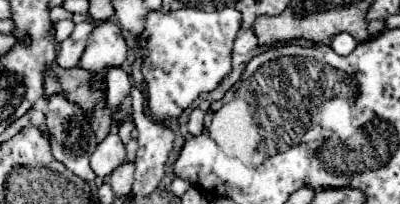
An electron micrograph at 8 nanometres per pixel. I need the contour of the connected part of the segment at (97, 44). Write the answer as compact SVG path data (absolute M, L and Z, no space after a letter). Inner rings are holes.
M107 20L101 22L93 28L89 44L79 60L79 68L87 70L93 74L91 86L107 96L107 86L105 86L105 74L113 66L121 66L127 58L127 44L121 36L121 30L115 26L115 22Z

